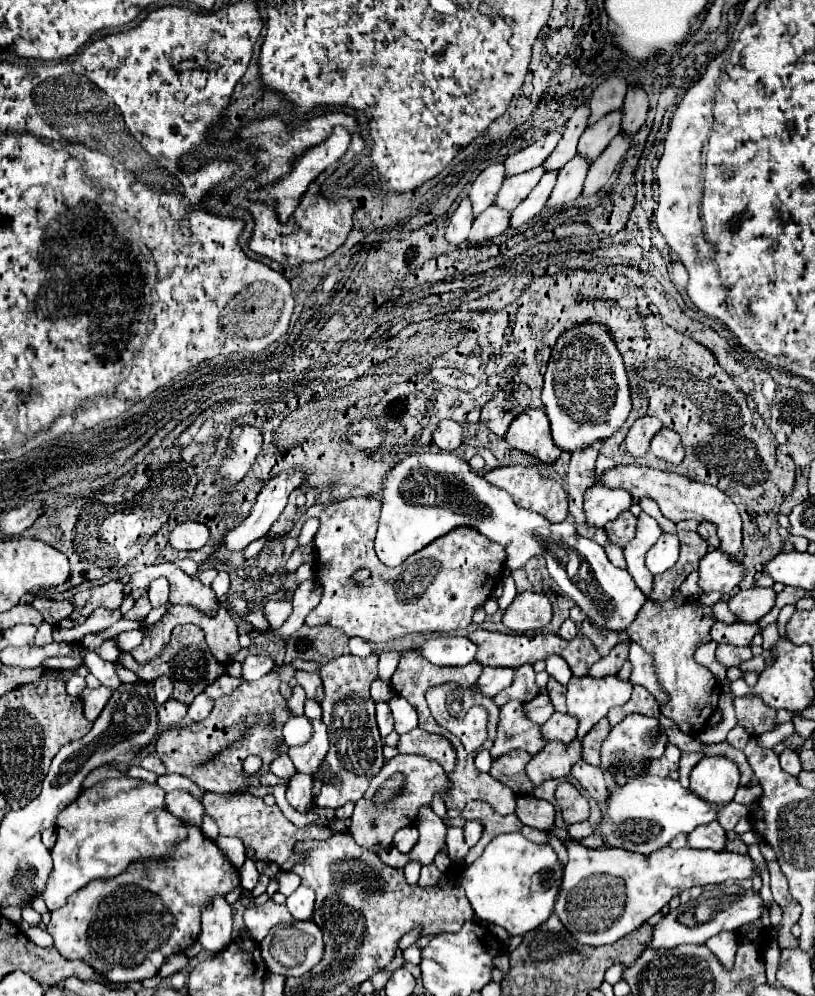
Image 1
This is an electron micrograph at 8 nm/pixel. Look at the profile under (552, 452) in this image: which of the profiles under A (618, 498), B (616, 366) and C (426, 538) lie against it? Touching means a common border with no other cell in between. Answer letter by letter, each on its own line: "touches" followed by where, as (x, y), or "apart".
A: apart
B: touches (551, 431)
C: apart

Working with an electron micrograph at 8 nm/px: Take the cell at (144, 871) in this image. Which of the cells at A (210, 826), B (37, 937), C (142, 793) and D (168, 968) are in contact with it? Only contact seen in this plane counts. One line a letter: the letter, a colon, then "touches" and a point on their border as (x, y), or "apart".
A: touches (206, 835)
B: touches (51, 937)
C: touches (126, 868)
D: touches (166, 958)

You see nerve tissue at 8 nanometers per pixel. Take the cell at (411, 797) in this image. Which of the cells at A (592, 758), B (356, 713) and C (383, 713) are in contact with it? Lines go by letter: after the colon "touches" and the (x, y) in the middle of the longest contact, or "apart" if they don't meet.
A: apart
B: touches (370, 782)
C: apart

